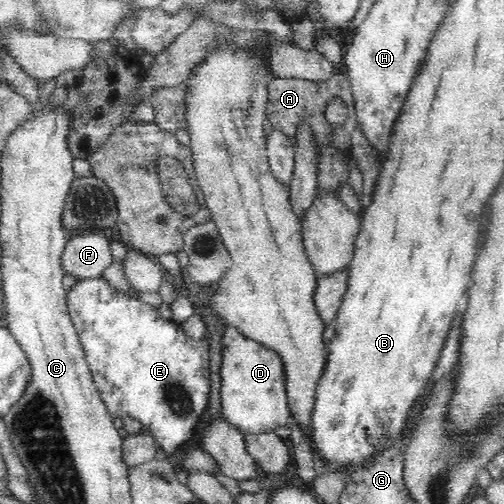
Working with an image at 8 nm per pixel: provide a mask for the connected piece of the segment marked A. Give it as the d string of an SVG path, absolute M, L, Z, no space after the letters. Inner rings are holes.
M344 72L320 82L298 78L275 78L269 86L269 104L265 111L268 127L284 131L292 142L299 120L306 119L306 121L310 121L310 125L314 129L314 135L316 135L318 149L325 143L331 143L338 149L350 148L352 132L355 132L358 125L351 82ZM334 98L338 98L340 102L344 102L344 106L347 106L346 124L342 124L342 126L332 126L326 121L326 106Z

